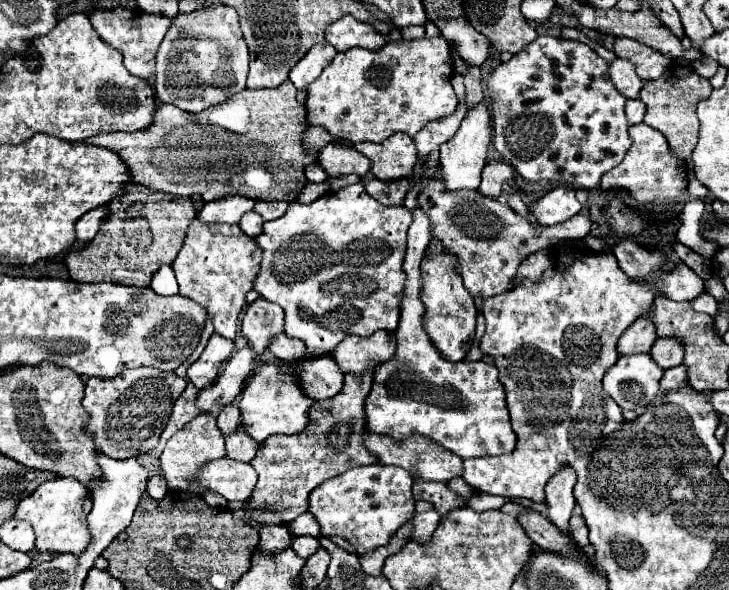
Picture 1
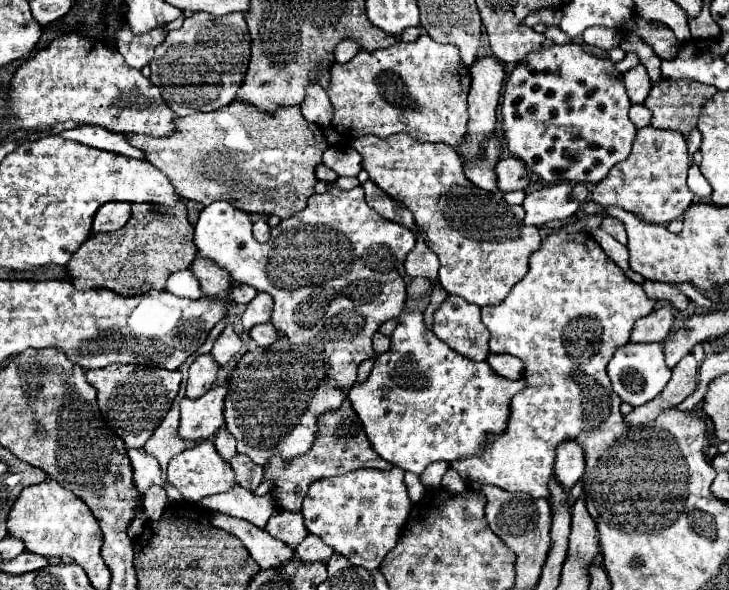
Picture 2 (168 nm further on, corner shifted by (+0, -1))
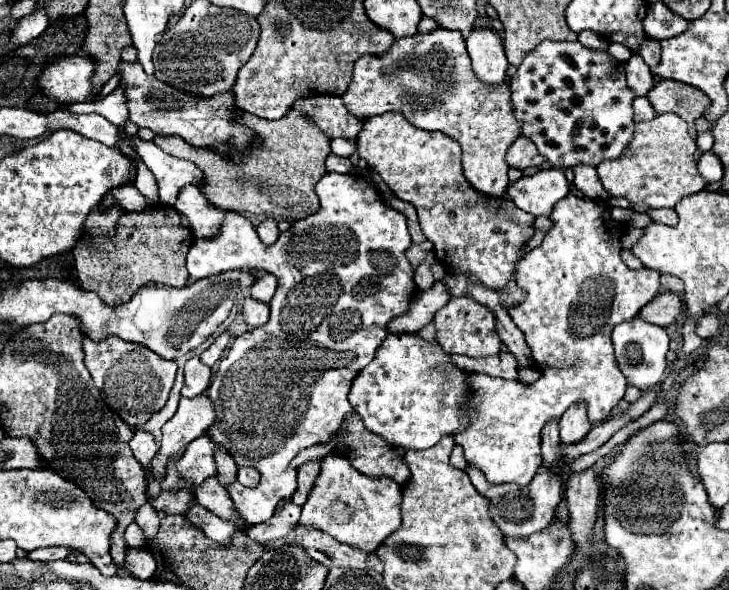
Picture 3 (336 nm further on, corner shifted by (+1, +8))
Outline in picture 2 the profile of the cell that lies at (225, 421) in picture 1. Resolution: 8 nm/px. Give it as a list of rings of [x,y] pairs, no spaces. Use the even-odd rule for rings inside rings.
[[[220,429],[214,437],[214,447],[218,449],[218,453],[222,455],[222,459],[230,461],[236,453],[236,439],[232,437],[232,433],[228,433],[228,429]]]

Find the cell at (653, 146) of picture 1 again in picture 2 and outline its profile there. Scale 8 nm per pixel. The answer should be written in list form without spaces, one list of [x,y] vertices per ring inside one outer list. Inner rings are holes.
[[[652,125],[638,129],[638,135],[634,139],[634,147],[632,153],[626,161],[622,161],[620,165],[614,165],[608,173],[608,177],[604,181],[600,181],[594,191],[592,191],[592,201],[602,205],[602,207],[622,207],[634,215],[638,215],[640,219],[648,221],[648,223],[670,223],[674,219],[678,219],[694,201],[692,191],[686,185],[686,171],[690,167],[690,159],[688,159],[688,149],[686,149],[686,139],[676,133],[676,131],[664,131],[664,129],[654,129]]]

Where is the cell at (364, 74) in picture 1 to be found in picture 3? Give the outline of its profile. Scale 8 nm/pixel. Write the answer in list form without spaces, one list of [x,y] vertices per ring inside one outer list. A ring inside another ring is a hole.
[[[437,28],[429,34],[415,34],[409,38],[395,40],[391,50],[383,56],[359,58],[355,62],[353,80],[349,84],[349,90],[341,98],[347,110],[353,112],[361,120],[383,114],[383,112],[399,110],[413,126],[423,128],[423,130],[439,130],[451,136],[463,148],[463,170],[465,170],[465,178],[469,180],[469,184],[477,192],[489,198],[505,196],[505,188],[509,184],[507,180],[509,166],[505,162],[505,154],[507,154],[507,148],[515,142],[515,138],[521,136],[519,128],[523,124],[515,120],[515,114],[511,108],[509,84],[503,82],[499,84],[499,88],[487,88],[487,84],[483,84],[475,76],[471,68],[471,58],[465,48],[465,40],[463,36],[459,36],[459,32],[447,32],[445,28]]]

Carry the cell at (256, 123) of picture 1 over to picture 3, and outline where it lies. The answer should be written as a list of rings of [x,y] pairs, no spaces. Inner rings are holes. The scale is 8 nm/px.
[[[289,110],[281,120],[265,120],[259,118],[255,114],[249,112],[241,112],[239,120],[243,124],[247,124],[251,130],[257,132],[259,138],[263,138],[263,146],[255,146],[247,152],[243,164],[235,164],[227,158],[225,148],[221,146],[219,150],[211,150],[211,148],[195,148],[195,146],[187,146],[183,138],[179,136],[155,136],[155,144],[177,158],[195,162],[203,172],[205,172],[205,180],[199,188],[203,190],[203,194],[207,196],[207,200],[211,200],[213,206],[221,208],[221,210],[235,210],[235,212],[251,212],[251,214],[263,214],[269,218],[285,218],[289,222],[297,222],[303,220],[311,214],[315,214],[319,210],[319,198],[315,194],[315,184],[327,174],[325,170],[325,158],[329,156],[331,148],[329,148],[329,138],[315,126],[315,122],[311,122],[307,116],[303,116],[297,110]]]

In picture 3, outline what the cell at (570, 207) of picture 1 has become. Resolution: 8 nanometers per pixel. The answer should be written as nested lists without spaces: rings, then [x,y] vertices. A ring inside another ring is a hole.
[[[545,168],[533,176],[523,176],[515,184],[507,186],[507,198],[515,202],[517,208],[533,216],[549,216],[553,206],[565,198],[569,192],[569,182],[563,170]]]

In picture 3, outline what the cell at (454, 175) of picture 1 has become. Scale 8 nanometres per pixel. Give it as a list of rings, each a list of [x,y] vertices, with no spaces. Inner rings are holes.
[[[473,28],[467,38],[467,50],[473,62],[475,74],[485,84],[501,84],[505,80],[507,56],[503,38],[491,28]]]

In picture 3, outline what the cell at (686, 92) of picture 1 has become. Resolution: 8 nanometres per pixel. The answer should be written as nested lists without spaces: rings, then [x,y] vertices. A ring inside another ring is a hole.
[[[673,80],[657,82],[649,90],[647,98],[653,104],[657,114],[675,112],[687,124],[693,124],[699,116],[703,116],[705,108],[709,108],[709,98],[699,88],[687,86],[683,82],[673,82]]]

